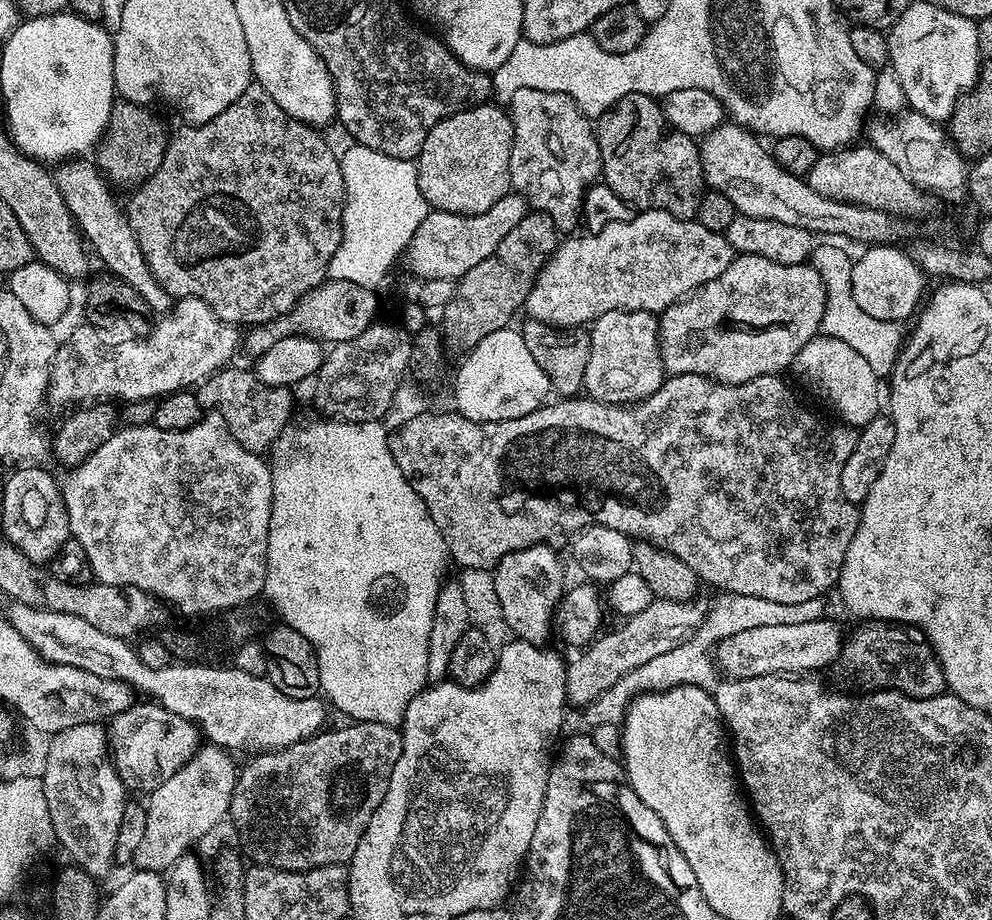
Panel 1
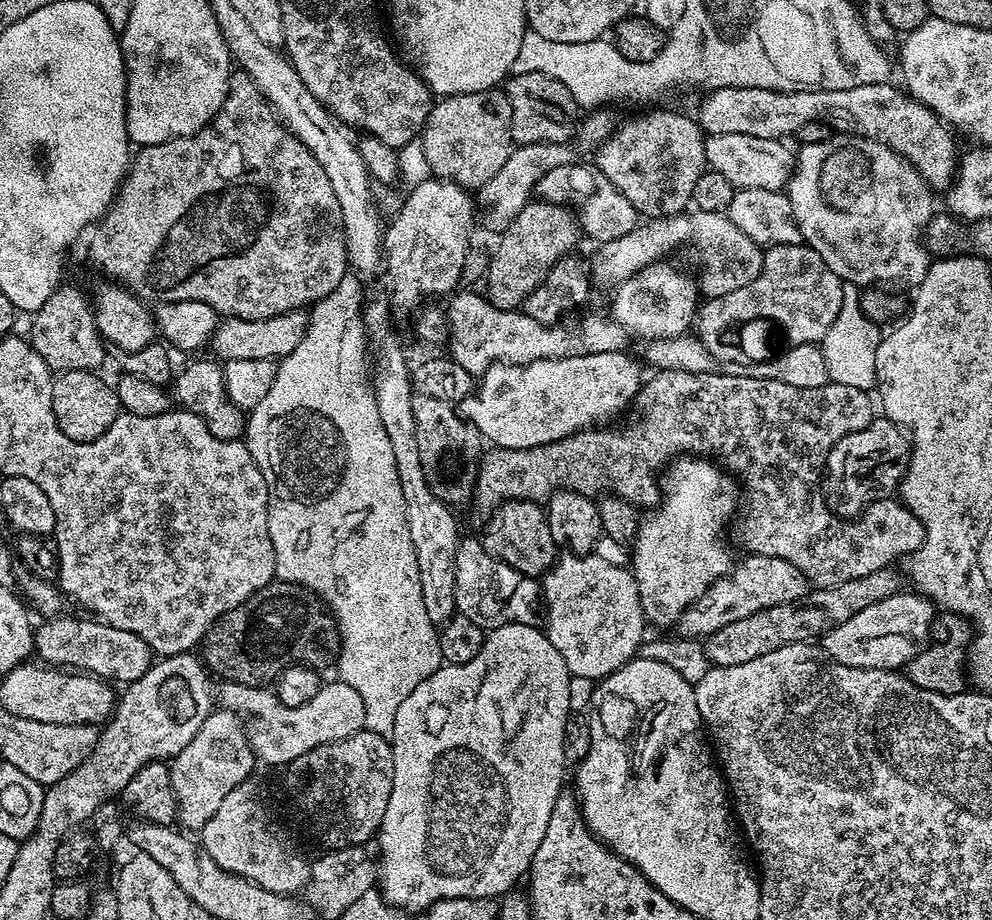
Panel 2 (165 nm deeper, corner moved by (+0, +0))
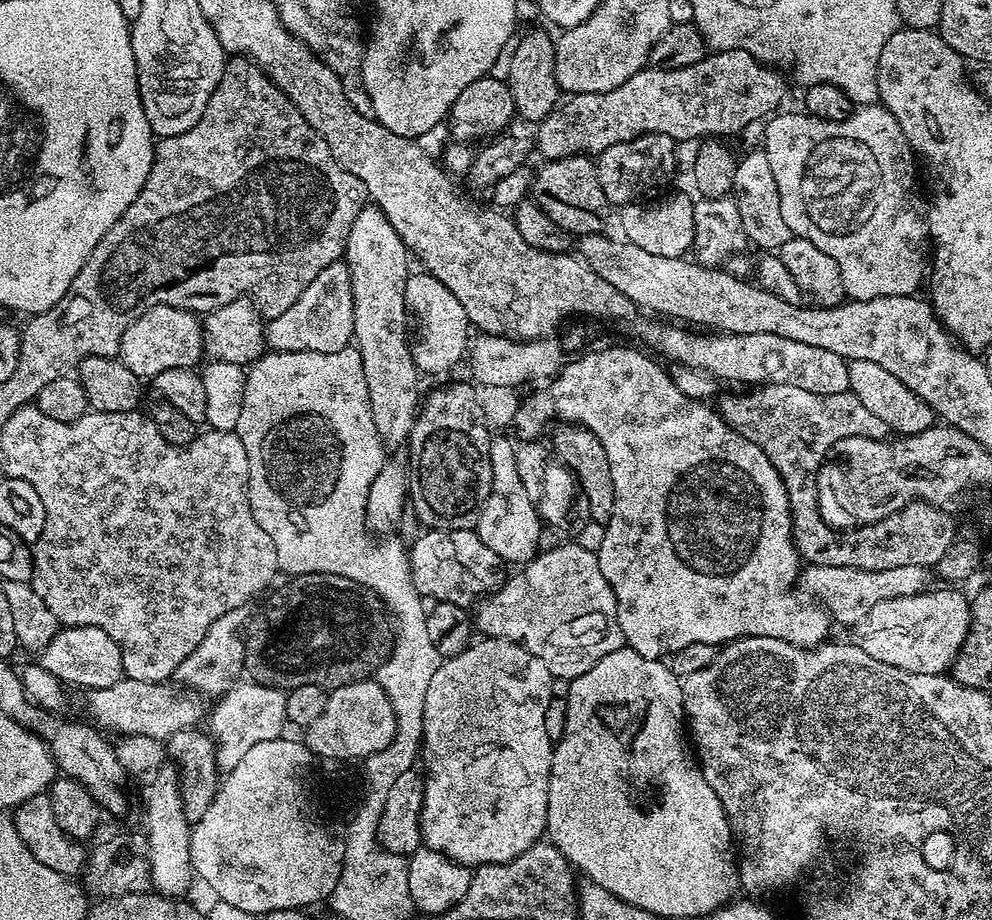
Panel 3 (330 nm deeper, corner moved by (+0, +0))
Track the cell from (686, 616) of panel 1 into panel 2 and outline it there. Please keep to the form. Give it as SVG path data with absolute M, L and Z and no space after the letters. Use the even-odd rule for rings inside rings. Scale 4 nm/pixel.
M751 553L725 577L720 577L680 616L678 628L688 638L705 638L723 626L780 603L799 601L810 582L796 566L773 555Z

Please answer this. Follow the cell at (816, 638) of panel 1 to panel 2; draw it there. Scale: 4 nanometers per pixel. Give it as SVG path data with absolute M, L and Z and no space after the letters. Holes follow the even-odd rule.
M901 590L895 596L874 602L849 621L834 626L822 637L822 647L831 660L837 660L842 666L855 668L903 669L924 648L928 647L932 632L931 600L912 590Z

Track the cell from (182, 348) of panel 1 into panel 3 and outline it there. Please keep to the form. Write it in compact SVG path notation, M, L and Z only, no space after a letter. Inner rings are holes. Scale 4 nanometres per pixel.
M338 259L278 318L267 321L266 344L274 352L337 352L342 348L349 347L353 339L354 330L354 294L350 286L350 274L348 266L343 259Z

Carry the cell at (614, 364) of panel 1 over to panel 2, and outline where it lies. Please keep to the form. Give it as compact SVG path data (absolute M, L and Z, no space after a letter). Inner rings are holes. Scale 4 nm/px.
M663 260L648 265L615 289L616 297L610 309L612 319L633 337L641 336L644 342L683 336L693 327L696 319L697 281L668 263Z

